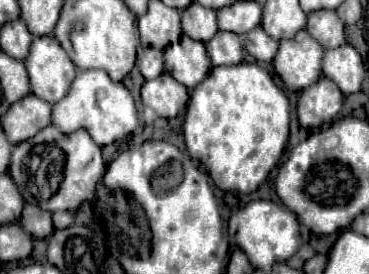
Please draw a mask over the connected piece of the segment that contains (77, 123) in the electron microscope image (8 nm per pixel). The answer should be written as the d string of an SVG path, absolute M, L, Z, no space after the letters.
M76 66L76 77L68 94L64 96L64 100L52 106L52 124L66 134L84 128L90 132L96 144L106 146L116 140L128 138L138 126L138 114L136 114L134 98L124 88L122 80L112 82L104 70L98 70L98 68L82 70Z

